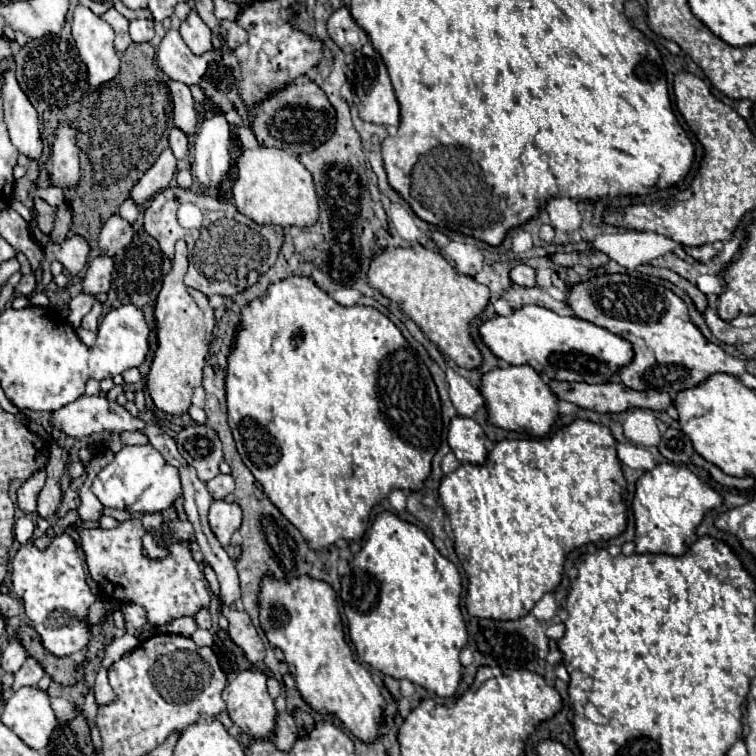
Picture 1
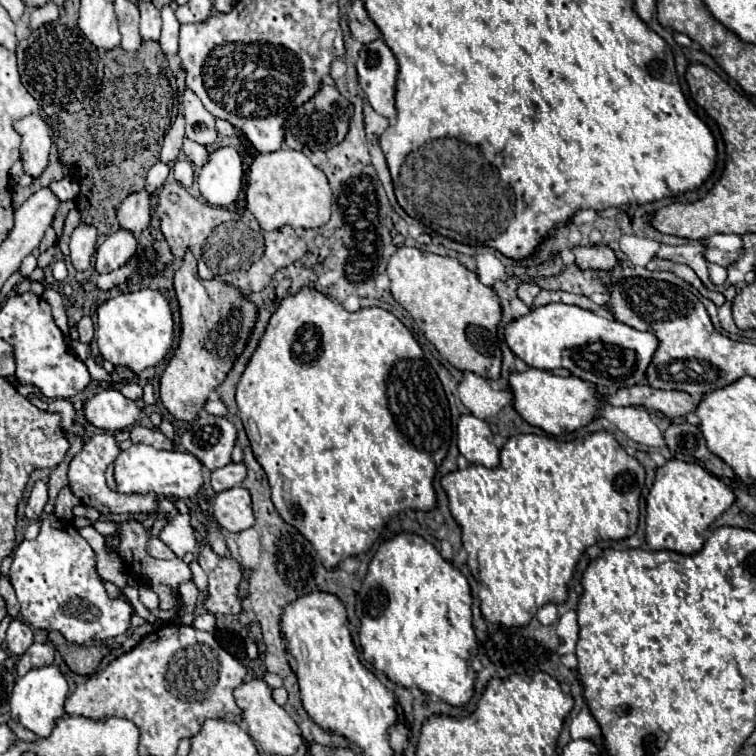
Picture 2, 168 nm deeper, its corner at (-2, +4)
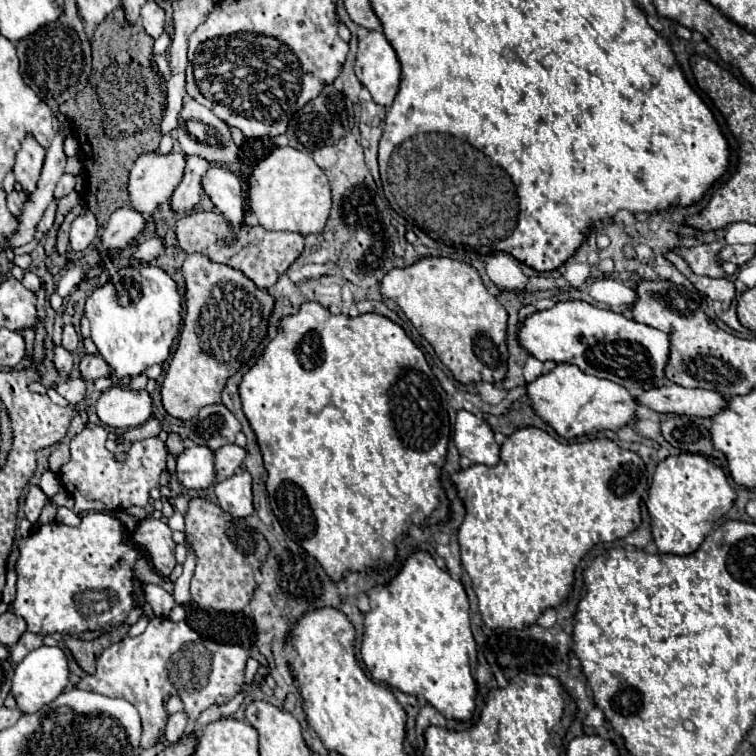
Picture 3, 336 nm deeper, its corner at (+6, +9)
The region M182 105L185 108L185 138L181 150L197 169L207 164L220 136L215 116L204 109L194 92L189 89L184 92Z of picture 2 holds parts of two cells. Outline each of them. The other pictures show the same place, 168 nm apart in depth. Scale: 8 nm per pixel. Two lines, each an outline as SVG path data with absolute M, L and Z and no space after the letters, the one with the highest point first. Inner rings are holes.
M187 89L183 94L183 108L185 108L185 138L193 140L195 144L214 148L219 141L215 116L204 109L198 96Z
M184 138L181 150L184 151L184 155L186 155L187 159L193 163L193 167L197 169L207 164L211 156L212 148L195 144L193 140Z

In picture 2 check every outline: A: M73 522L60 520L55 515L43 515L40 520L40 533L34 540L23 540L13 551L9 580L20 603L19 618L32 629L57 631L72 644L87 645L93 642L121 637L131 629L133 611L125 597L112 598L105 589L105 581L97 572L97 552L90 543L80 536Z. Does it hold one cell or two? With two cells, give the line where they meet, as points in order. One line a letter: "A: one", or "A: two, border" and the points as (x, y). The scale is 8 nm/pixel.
A: one

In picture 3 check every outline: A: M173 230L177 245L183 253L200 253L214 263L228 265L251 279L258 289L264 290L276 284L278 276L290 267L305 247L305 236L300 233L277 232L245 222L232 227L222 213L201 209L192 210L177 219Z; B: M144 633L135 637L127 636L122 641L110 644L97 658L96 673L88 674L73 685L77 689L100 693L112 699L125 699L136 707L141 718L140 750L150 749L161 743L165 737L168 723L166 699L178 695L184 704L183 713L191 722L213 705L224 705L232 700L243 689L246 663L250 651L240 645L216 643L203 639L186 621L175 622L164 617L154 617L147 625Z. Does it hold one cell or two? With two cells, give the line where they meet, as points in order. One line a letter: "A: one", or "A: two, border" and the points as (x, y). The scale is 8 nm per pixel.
A: one
B: one

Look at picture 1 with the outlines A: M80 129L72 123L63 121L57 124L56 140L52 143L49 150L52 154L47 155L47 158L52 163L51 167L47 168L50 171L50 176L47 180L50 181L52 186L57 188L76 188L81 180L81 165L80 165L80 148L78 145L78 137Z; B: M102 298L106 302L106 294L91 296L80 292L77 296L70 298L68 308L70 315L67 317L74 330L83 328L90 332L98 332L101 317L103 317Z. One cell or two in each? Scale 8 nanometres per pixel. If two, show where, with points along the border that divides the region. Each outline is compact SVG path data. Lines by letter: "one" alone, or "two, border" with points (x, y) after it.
A: one
B: two, border (99, 302), (96, 301), (81, 318), (81, 326)

